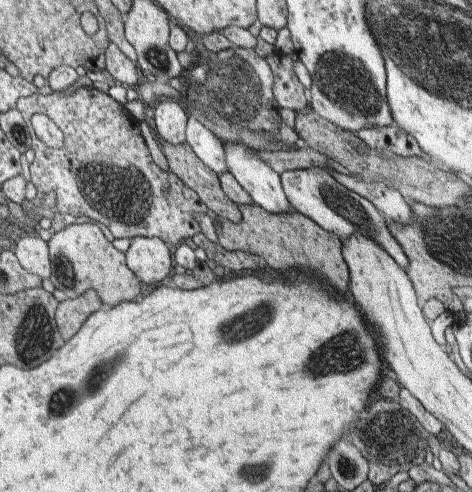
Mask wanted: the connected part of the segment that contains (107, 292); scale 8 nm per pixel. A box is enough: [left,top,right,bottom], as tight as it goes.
[47,221,140,308]

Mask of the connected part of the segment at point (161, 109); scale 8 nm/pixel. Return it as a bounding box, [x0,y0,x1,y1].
[152,99,188,146]

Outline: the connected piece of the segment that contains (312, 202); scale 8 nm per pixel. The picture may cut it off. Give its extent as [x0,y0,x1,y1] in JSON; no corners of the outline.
[280,165,409,269]

